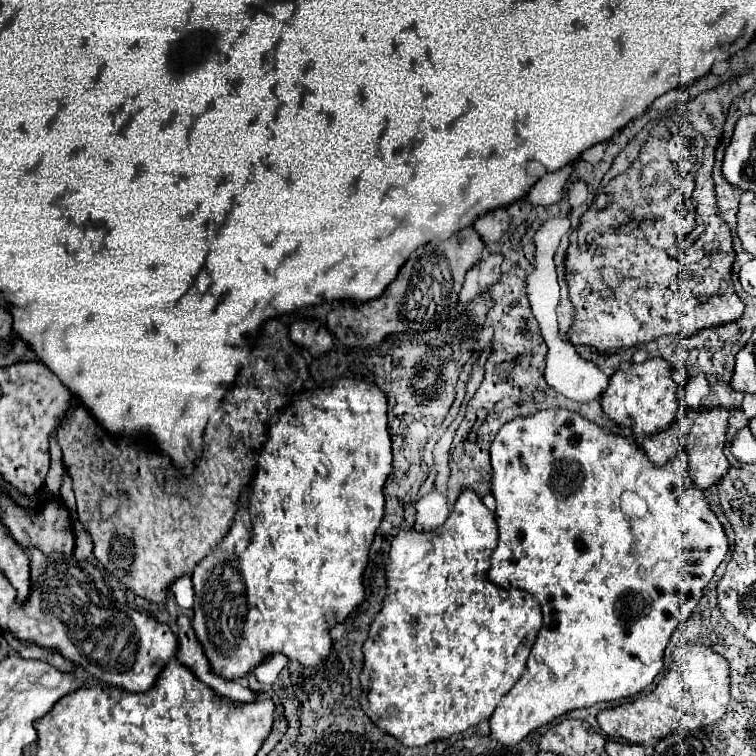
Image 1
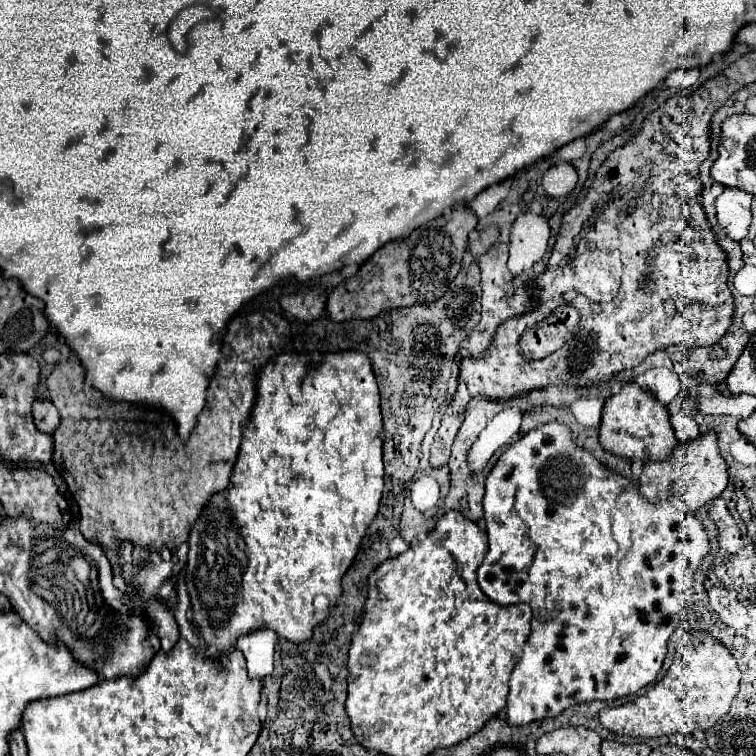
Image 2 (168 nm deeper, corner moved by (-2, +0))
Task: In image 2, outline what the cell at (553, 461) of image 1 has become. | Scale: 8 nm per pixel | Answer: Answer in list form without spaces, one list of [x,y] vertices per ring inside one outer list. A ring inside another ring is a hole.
[[[545,422],[539,428],[523,434],[517,442],[509,444],[491,472],[485,480],[485,528],[489,534],[489,552],[485,556],[485,562],[479,566],[479,586],[489,596],[489,600],[495,600],[499,604],[515,604],[515,602],[527,602],[533,608],[533,624],[531,624],[531,636],[523,648],[523,654],[517,660],[517,666],[509,680],[509,696],[507,696],[507,724],[509,726],[527,726],[535,720],[559,716],[569,706],[591,702],[591,700],[615,700],[623,696],[631,696],[639,692],[641,688],[649,686],[665,660],[669,636],[679,626],[679,610],[683,602],[683,592],[693,586],[693,578],[703,564],[703,558],[711,552],[709,548],[709,534],[703,522],[687,508],[687,504],[681,500],[681,496],[673,494],[667,500],[649,502],[633,480],[621,476],[619,472],[611,470],[609,466],[601,464],[589,450],[579,448],[571,428],[561,422]]]

